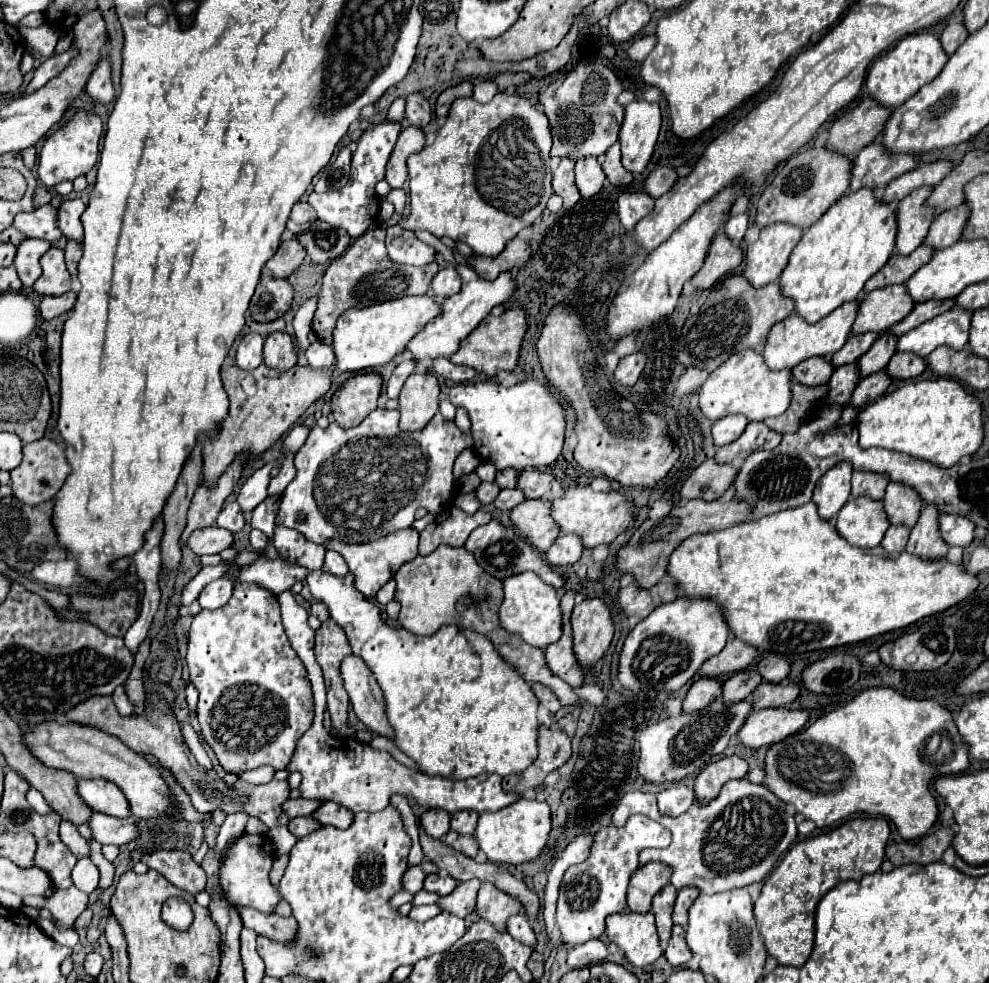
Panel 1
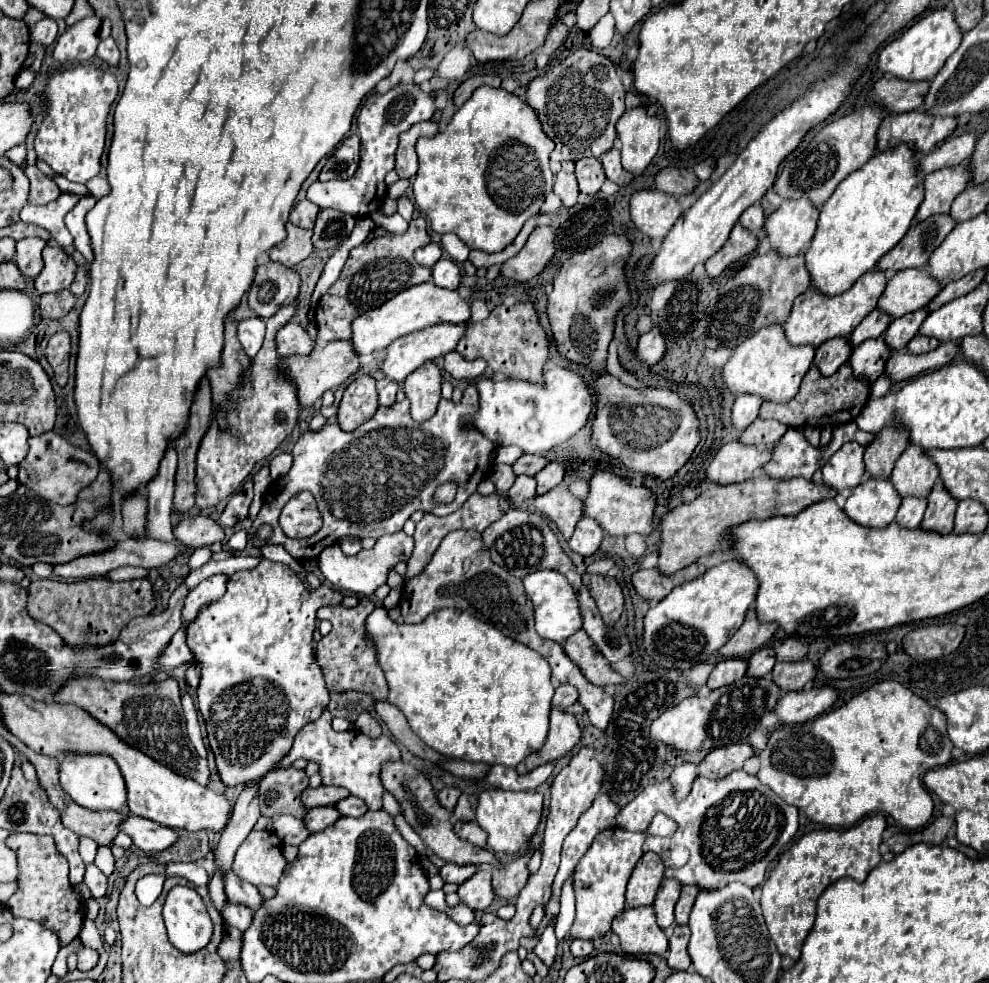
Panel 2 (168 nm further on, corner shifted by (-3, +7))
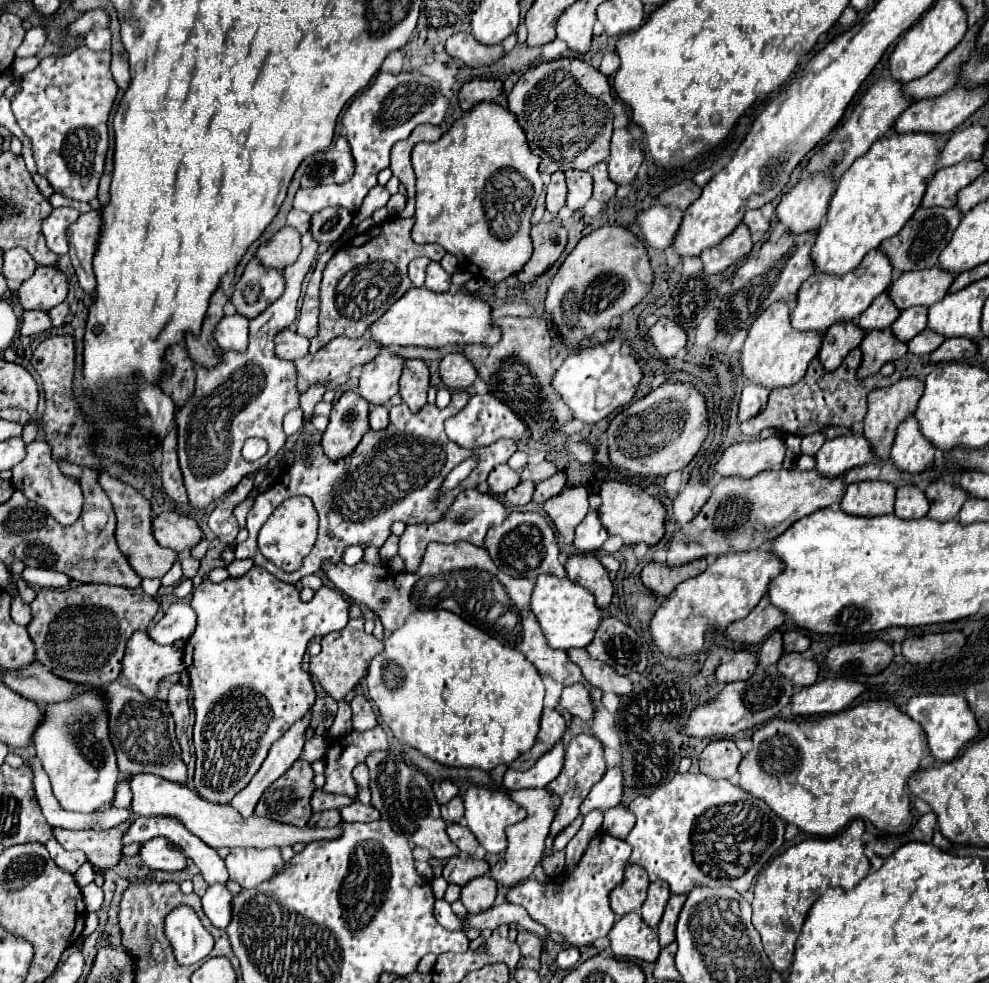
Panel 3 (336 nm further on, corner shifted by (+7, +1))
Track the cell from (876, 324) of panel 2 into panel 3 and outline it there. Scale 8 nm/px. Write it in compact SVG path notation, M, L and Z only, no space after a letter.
M888 291L880 293L880 297L876 301L872 301L872 305L866 309L866 313L862 313L862 317L858 319L858 325L864 331L872 331L872 329L884 329L890 327L900 315L900 309L890 301Z

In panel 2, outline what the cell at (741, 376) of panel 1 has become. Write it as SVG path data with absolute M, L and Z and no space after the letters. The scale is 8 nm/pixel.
M780 325L764 327L734 349L734 355L722 367L722 383L734 395L760 395L764 401L788 403L796 397L802 377L810 369L814 359L814 349L810 345L788 345L784 329Z

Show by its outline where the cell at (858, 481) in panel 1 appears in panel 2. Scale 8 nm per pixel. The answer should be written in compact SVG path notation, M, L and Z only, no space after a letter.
M886 427L878 433L874 443L866 447L864 465L872 479L890 479L894 463L904 453L908 437L902 431Z

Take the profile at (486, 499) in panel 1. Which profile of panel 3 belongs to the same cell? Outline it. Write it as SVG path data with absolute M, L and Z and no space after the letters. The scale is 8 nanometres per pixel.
M496 465L488 477L492 495L504 495L508 489L516 487L518 483L520 483L520 473L512 471L508 465Z

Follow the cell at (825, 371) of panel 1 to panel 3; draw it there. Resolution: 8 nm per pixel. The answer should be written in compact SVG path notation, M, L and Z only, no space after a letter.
M846 321L846 325L832 325L822 341L822 349L818 353L826 371L838 369L844 357L862 343L866 331L862 331L856 323Z

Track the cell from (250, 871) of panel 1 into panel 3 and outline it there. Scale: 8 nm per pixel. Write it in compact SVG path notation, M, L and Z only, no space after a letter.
M232 849L226 857L226 867L232 881L238 881L240 887L256 887L276 873L282 871L284 859L280 849Z

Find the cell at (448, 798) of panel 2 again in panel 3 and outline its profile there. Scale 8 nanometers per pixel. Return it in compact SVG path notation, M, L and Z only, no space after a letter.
M436 781L434 783L434 793L440 805L446 805L452 797L458 795L458 785L454 781Z

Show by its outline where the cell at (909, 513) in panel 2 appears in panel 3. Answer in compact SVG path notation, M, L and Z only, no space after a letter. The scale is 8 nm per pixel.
M908 483L908 485L902 485L898 487L898 493L896 493L896 515L902 517L902 519L922 519L926 517L930 509L930 503L926 499L926 493L914 485L914 483Z

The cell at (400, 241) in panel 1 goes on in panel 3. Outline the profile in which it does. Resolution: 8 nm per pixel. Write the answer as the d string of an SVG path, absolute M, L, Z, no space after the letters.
M422 257L422 261L412 261L410 263L410 281L414 287L422 287L424 285L424 275L426 275L426 265L430 263L430 259Z

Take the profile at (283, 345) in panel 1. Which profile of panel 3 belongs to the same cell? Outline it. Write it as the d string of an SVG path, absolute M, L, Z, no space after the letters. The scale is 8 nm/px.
M284 329L276 335L276 355L280 359L290 359L296 361L300 357L308 355L308 345L310 341L290 329Z

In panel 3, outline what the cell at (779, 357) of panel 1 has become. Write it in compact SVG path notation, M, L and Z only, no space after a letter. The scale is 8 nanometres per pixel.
M872 249L856 269L844 273L842 277L830 277L818 271L810 275L800 287L798 301L796 307L792 309L790 321L798 331L820 331L820 333L824 333L830 325L838 321L856 321L890 283L892 283L890 259L880 249Z

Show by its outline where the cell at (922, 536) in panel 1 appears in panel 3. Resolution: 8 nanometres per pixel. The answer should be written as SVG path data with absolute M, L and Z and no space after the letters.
M946 479L930 481L924 491L930 499L928 517L932 517L936 521L954 519L958 515L958 511L962 509L964 501L968 499L966 491L958 489L958 485L954 485L952 481L946 481Z

